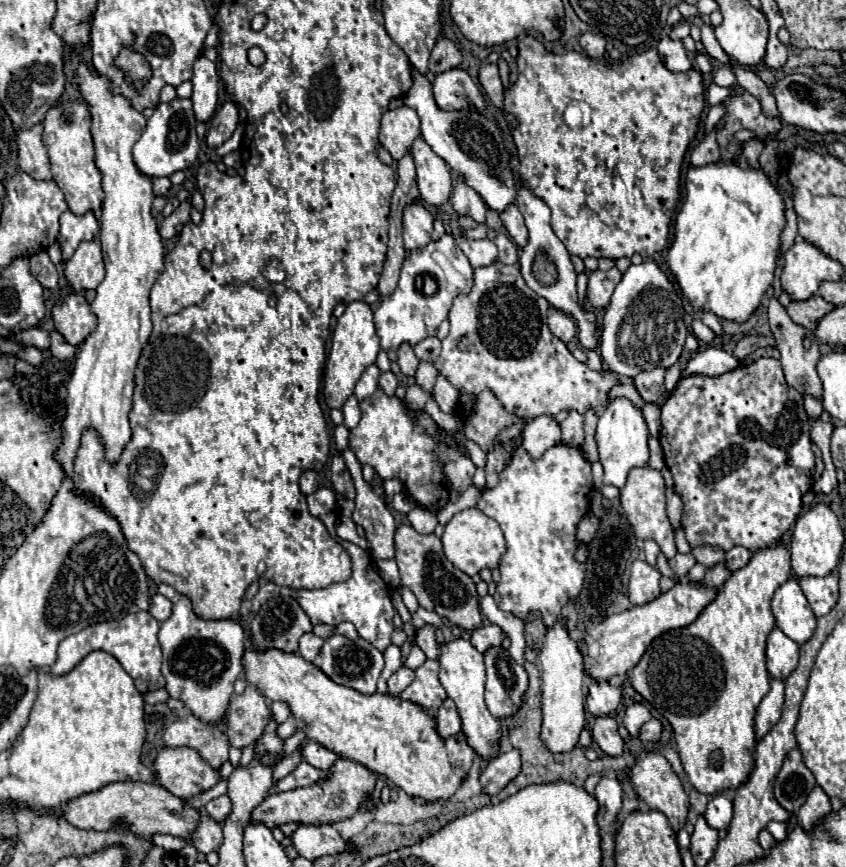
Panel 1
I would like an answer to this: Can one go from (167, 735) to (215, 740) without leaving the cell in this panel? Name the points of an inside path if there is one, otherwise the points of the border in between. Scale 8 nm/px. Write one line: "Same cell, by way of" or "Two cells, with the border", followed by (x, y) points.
Same cell, by way of (192, 734)

